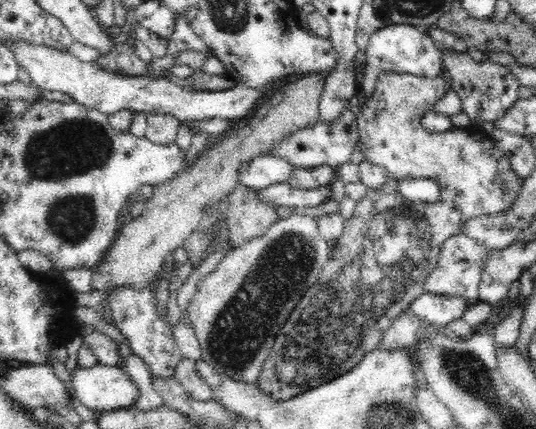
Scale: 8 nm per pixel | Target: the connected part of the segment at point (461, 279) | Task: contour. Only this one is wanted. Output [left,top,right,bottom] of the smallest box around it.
[425,232,489,305]

